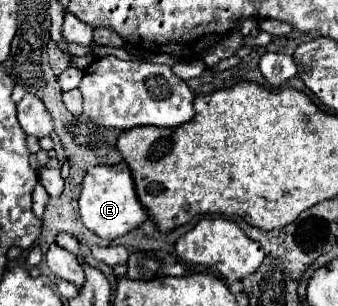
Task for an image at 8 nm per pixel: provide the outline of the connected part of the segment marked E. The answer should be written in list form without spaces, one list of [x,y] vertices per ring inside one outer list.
[[[125,161],[113,165],[95,165],[89,171],[85,171],[81,181],[79,209],[85,227],[103,239],[117,239],[137,229],[147,219],[147,213],[143,211],[143,205],[135,195],[131,171]]]

